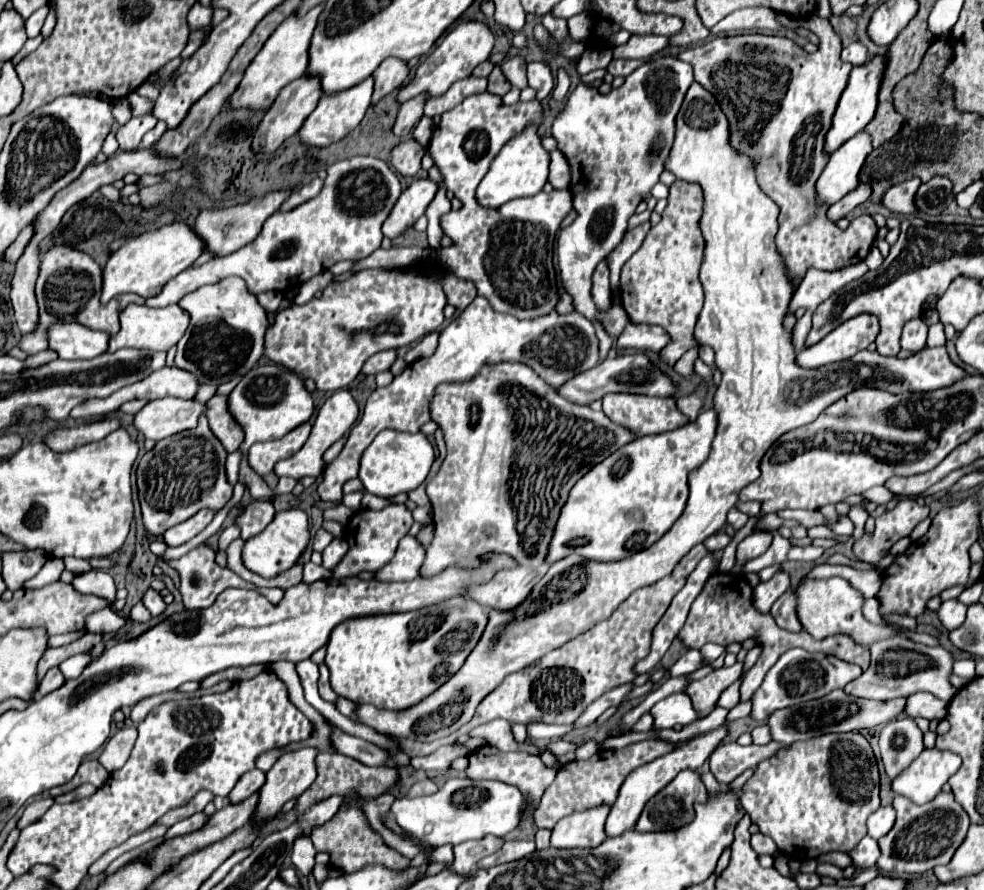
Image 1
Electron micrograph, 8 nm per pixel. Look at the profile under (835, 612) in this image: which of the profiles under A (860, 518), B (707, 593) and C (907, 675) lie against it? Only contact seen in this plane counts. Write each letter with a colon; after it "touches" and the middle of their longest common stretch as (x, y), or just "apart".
A: apart
B: touches (834, 635)
C: touches (882, 639)

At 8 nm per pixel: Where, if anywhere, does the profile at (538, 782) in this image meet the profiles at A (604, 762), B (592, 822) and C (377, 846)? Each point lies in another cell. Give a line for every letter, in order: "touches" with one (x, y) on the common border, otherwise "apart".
A: touches (547, 788)
B: apart
C: apart

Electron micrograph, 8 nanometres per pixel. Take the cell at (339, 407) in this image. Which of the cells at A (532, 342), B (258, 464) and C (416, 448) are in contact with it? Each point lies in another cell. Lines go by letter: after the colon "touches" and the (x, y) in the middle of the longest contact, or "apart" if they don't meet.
A: touches (353, 424)
B: touches (296, 451)
C: apart

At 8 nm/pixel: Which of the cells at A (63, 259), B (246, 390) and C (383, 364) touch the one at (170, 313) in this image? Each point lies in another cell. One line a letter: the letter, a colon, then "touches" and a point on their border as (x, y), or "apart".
A: touches (121, 312)
B: apart
C: apart

